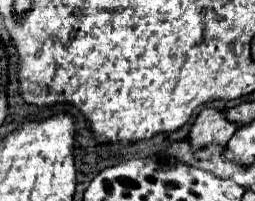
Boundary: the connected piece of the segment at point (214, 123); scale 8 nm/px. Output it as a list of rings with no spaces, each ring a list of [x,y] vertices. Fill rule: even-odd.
[[[206,107],[198,113],[198,117],[190,129],[190,143],[194,149],[206,147],[210,143],[226,145],[236,129],[238,129],[238,125],[228,121],[222,111]]]

